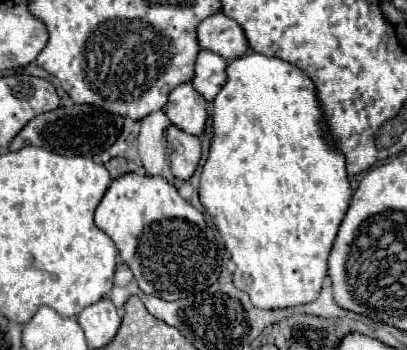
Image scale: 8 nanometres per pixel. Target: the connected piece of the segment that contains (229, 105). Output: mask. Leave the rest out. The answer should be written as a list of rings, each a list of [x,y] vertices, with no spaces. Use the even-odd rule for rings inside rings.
[[[248,50],[244,56],[238,56],[238,58],[232,58],[226,62],[226,84],[222,86],[222,90],[216,94],[216,98],[212,102],[212,142],[210,142],[208,158],[202,166],[198,196],[200,196],[204,210],[212,218],[212,224],[218,228],[226,250],[232,254],[232,260],[236,264],[234,286],[244,290],[250,296],[254,306],[264,308],[264,310],[290,308],[290,306],[300,306],[300,304],[306,304],[306,302],[312,302],[318,298],[322,280],[328,270],[328,254],[332,250],[338,226],[348,210],[352,190],[350,190],[350,182],[348,182],[348,174],[346,174],[344,156],[336,150],[334,140],[328,136],[322,108],[318,104],[316,88],[314,88],[312,80],[300,68],[296,68],[294,64],[284,62],[280,58],[258,54],[254,50]]]

